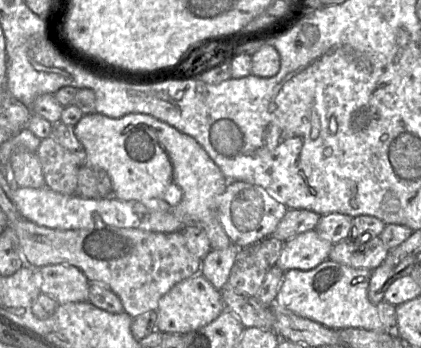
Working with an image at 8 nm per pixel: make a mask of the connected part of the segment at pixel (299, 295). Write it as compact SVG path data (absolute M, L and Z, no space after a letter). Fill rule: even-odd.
M330 259L311 270L291 269L285 272L274 303L331 329L360 328L385 332L378 306L368 299L371 273Z

